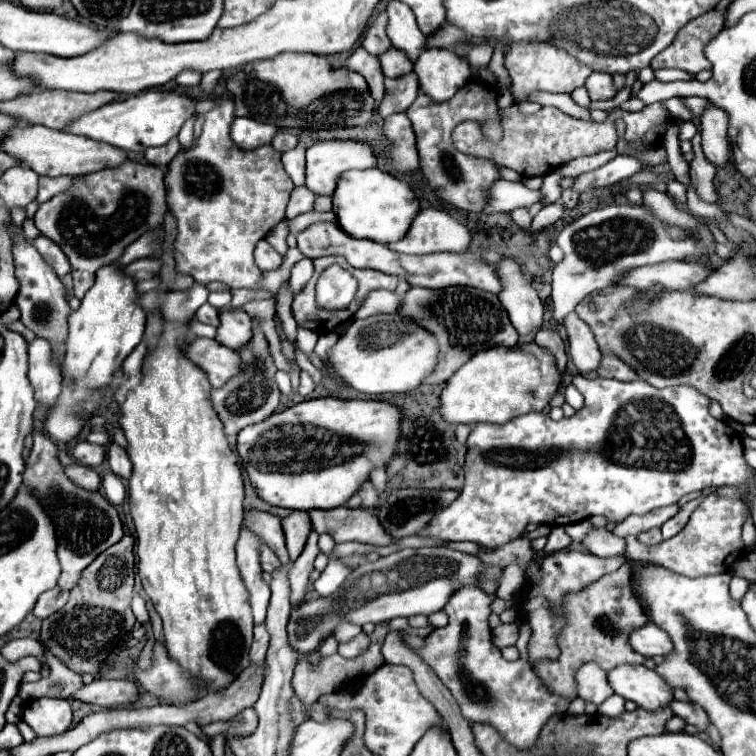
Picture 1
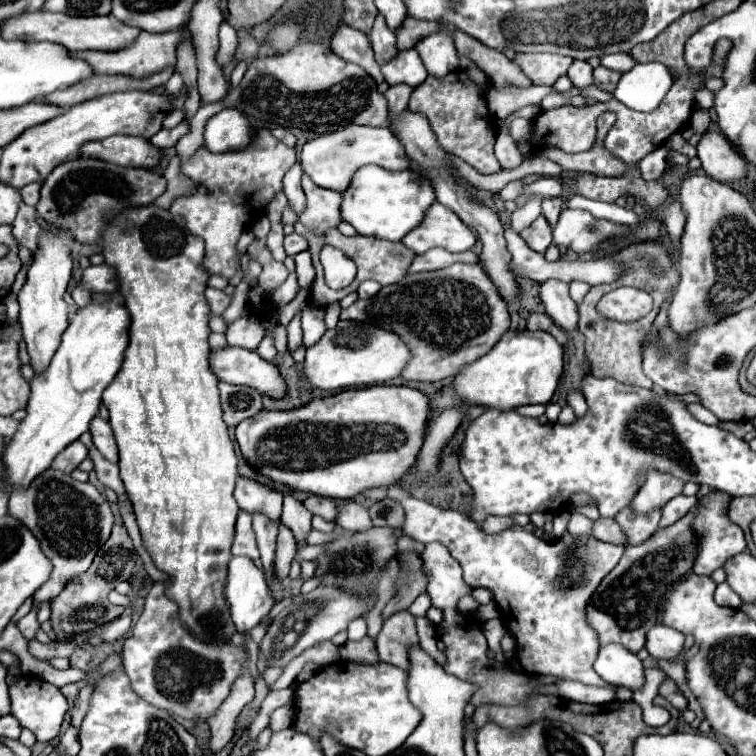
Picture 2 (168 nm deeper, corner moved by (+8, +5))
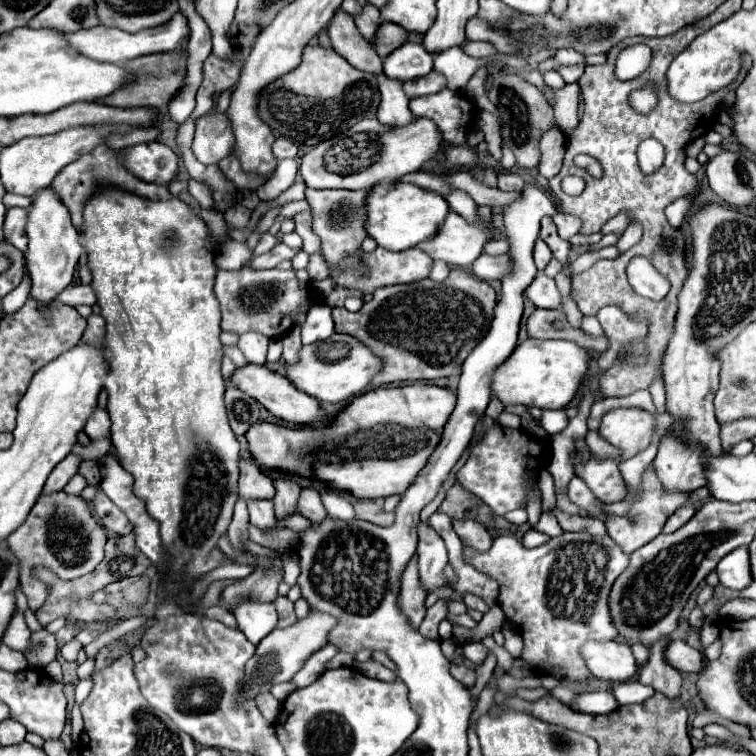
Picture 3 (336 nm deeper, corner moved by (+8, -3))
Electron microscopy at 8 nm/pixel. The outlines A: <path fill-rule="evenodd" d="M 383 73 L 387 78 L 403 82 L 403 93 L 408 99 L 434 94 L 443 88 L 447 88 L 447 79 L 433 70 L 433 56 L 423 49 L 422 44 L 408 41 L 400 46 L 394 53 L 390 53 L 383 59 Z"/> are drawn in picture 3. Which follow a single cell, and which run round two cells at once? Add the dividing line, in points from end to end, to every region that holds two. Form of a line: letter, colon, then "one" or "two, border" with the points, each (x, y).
A: two, border (432, 69), (426, 75), (404, 83)

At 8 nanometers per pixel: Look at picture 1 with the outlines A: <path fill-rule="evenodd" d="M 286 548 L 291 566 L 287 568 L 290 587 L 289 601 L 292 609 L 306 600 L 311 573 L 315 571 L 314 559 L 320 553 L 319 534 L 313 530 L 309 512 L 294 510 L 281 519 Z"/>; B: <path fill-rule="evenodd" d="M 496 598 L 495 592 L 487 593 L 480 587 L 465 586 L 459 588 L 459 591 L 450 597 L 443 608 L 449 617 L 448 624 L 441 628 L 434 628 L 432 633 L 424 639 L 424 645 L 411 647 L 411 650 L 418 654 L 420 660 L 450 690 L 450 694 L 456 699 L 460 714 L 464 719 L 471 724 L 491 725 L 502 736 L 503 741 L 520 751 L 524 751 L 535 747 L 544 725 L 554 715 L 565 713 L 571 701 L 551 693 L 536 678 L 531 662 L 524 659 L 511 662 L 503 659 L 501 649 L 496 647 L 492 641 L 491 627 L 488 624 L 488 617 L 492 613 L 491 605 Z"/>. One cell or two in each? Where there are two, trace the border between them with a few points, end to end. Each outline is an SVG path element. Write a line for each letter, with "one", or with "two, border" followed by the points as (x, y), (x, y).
A: two, border (313, 530), (309, 533), (301, 553), (291, 562)
B: one

